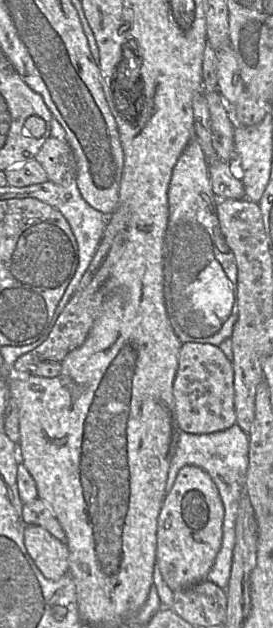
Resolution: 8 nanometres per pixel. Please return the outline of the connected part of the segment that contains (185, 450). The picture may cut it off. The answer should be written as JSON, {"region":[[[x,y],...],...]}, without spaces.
{"region":[[[235,423],[230,428],[208,434],[191,434],[178,431],[174,453],[170,459],[170,466],[164,490],[164,498],[171,491],[179,470],[186,465],[193,465],[203,469],[215,483],[224,506],[222,543],[214,563],[206,577],[222,589],[229,584],[233,549],[235,545],[235,521],[238,503],[243,489],[246,488],[246,474],[248,469],[249,437],[241,427]]]}

